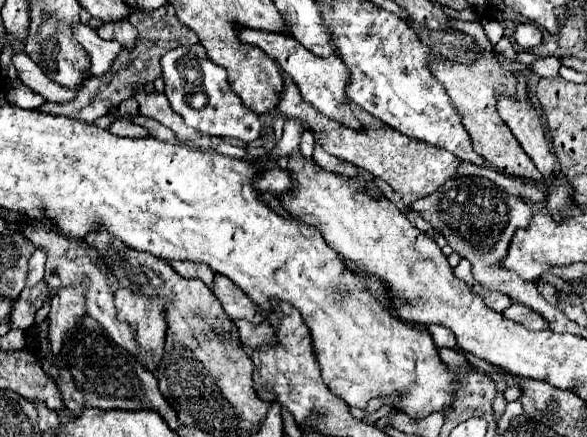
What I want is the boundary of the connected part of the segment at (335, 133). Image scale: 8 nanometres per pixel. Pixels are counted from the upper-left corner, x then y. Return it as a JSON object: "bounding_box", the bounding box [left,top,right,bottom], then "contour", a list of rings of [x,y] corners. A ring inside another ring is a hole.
{"bounding_box":[277,70,461,204],"contour":[[[281,70],[283,76],[283,94],[279,98],[277,110],[285,116],[285,118],[295,118],[299,120],[307,130],[311,130],[315,136],[315,142],[319,142],[323,146],[325,152],[347,160],[367,172],[371,172],[375,178],[381,178],[383,182],[387,182],[395,192],[399,192],[401,196],[405,196],[407,204],[423,198],[427,194],[431,194],[433,190],[437,190],[441,184],[445,184],[449,178],[455,178],[457,174],[457,166],[461,164],[453,154],[429,146],[425,142],[413,140],[413,138],[405,138],[403,134],[399,134],[397,130],[385,126],[381,120],[373,118],[371,114],[365,114],[365,110],[361,110],[357,104],[351,104],[355,118],[361,122],[361,130],[353,130],[347,126],[341,126],[339,122],[325,118],[323,114],[319,114],[309,102],[305,102],[293,82],[293,78],[289,78],[285,74],[285,70]]]}

